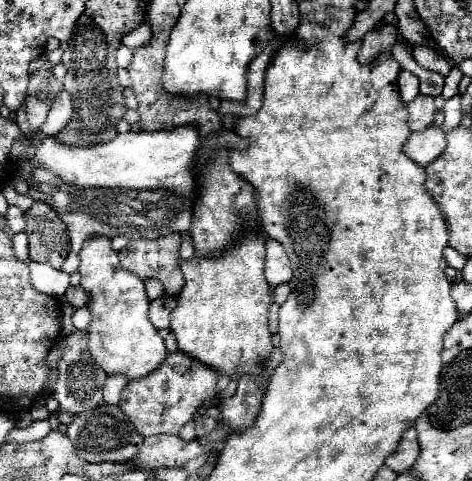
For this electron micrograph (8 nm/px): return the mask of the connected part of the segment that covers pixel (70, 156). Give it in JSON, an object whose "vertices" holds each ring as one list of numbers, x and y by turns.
{"vertices":[[180,126,174,130,160,132,126,132,116,134,114,140,94,146,72,146,58,142,56,138,44,138,38,146,33,161,23,162,21,166,30,174,30,196,34,200,46,202,52,206,58,216,66,222,70,234,70,252,66,262,62,264,62,272,74,274,78,270,78,252,82,242,94,234,102,234,108,238,126,236,126,238,160,238,172,232,188,232,192,206,196,200,194,192,194,176,192,162,198,154,200,140,198,130,194,126]]}

